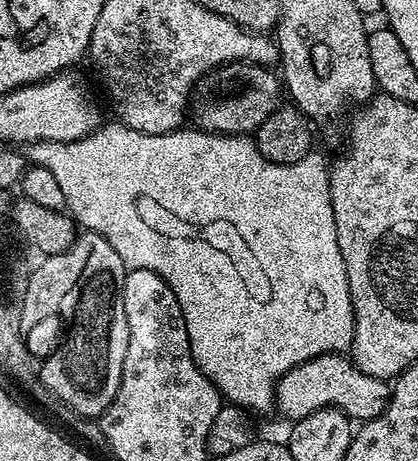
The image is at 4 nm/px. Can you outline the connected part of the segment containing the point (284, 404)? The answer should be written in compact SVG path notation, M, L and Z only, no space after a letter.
M329 352L288 370L288 374L278 379L274 388L274 408L280 415L287 416L290 422L302 420L321 408L341 408L351 421L365 422L384 411L390 400L390 390L387 381L372 378L359 368L348 367L345 355Z

